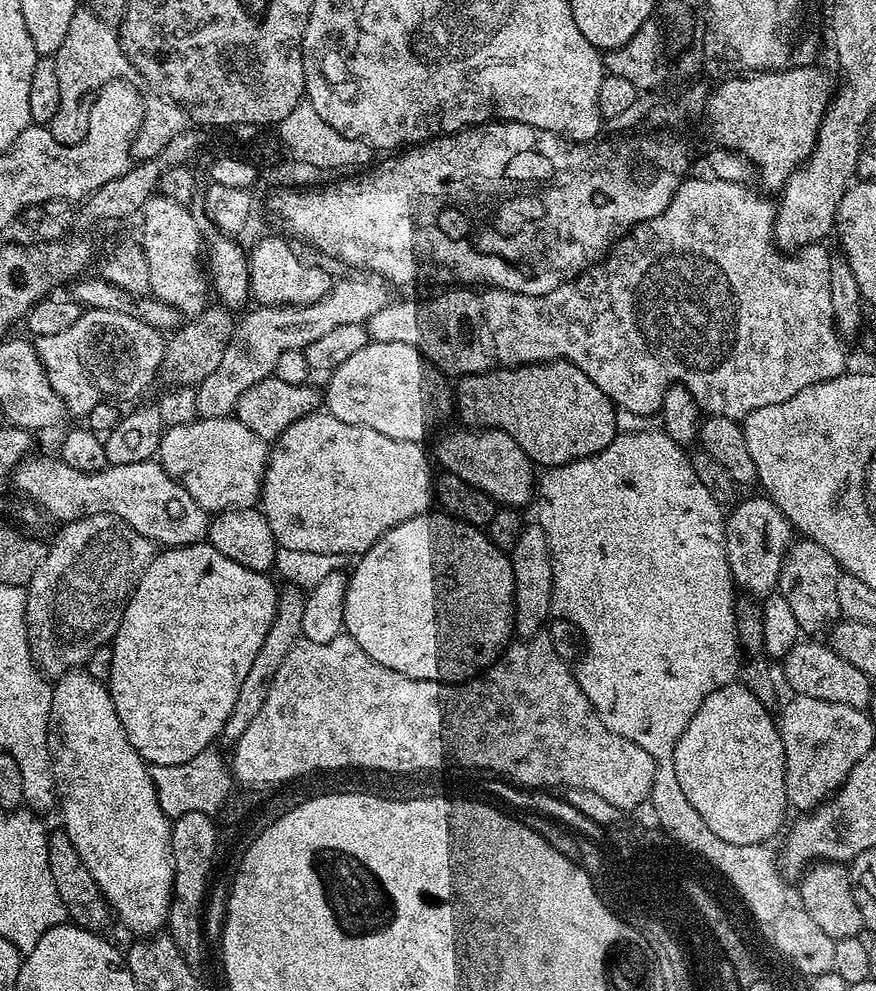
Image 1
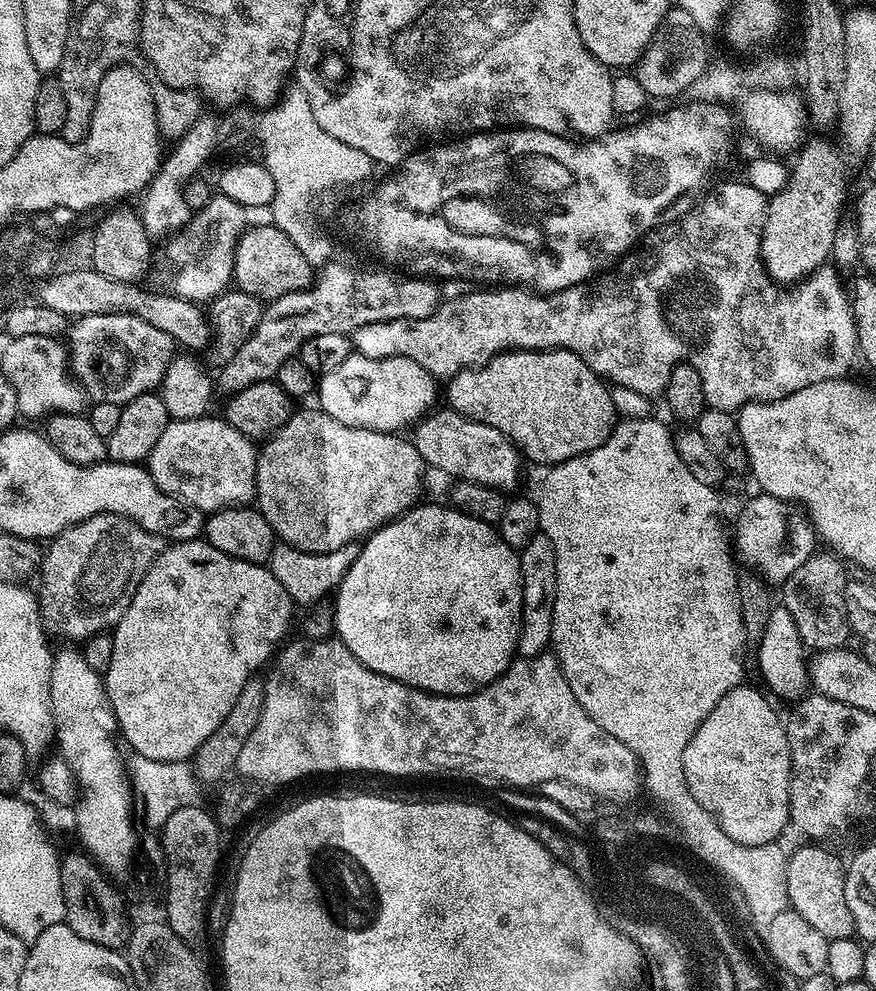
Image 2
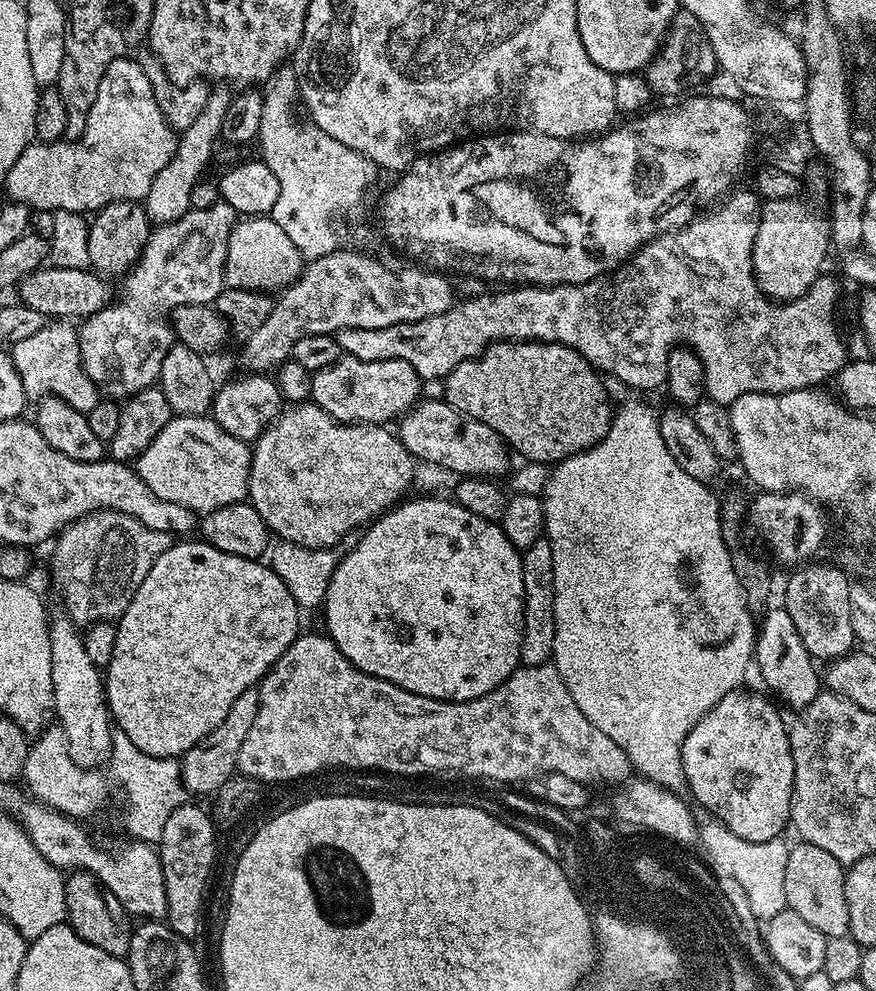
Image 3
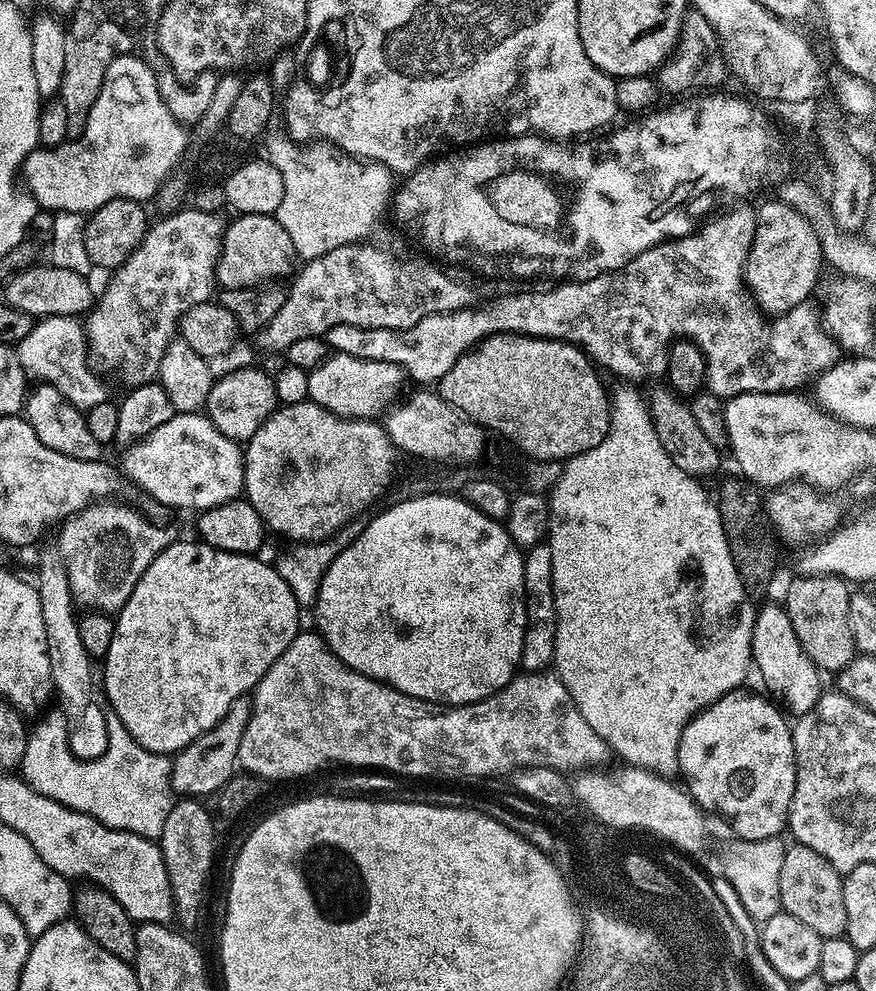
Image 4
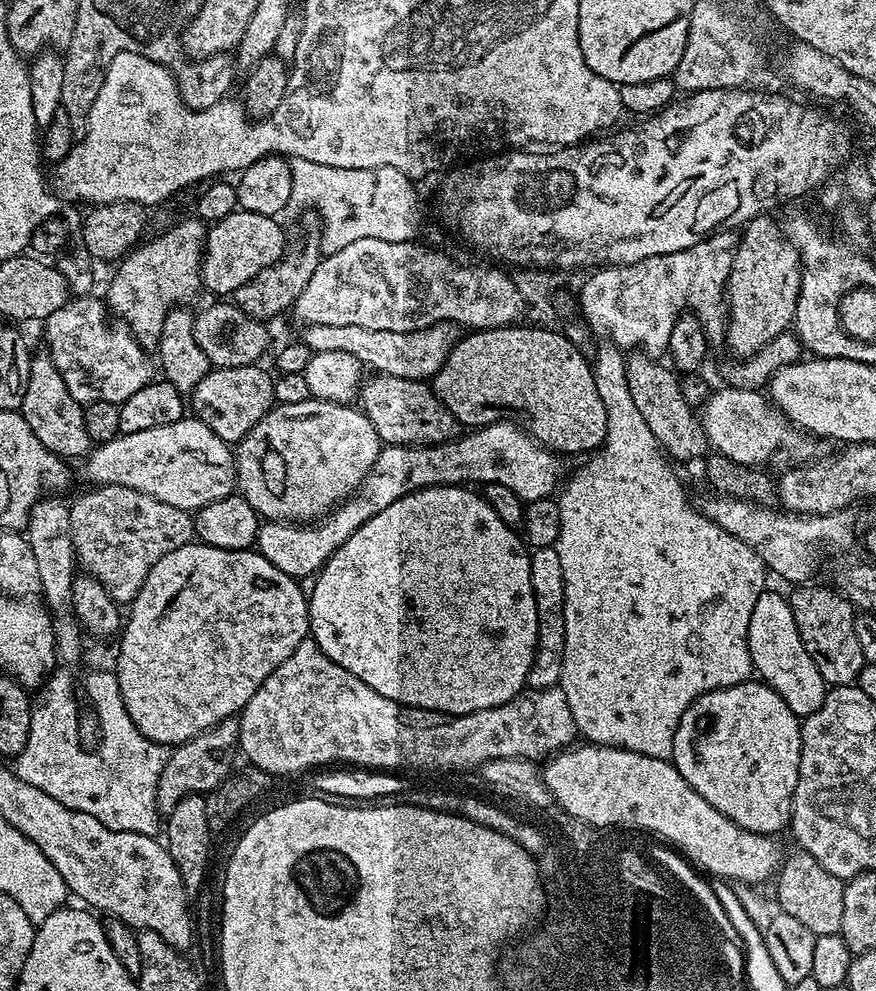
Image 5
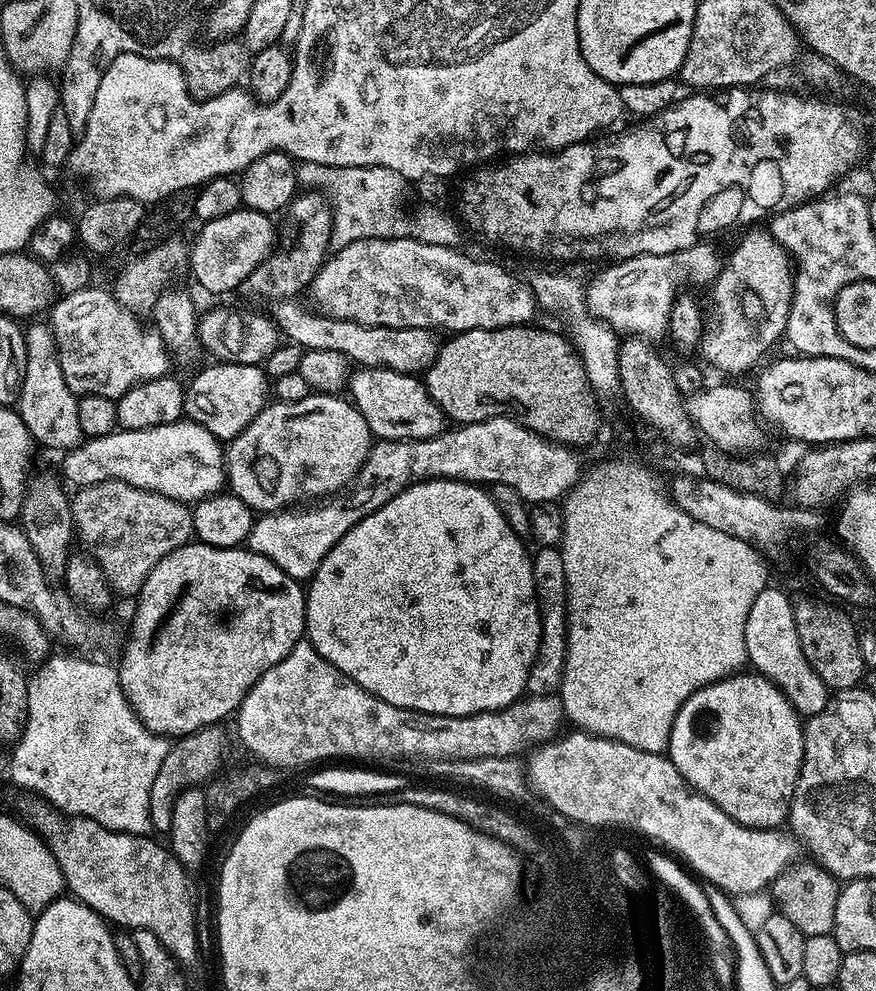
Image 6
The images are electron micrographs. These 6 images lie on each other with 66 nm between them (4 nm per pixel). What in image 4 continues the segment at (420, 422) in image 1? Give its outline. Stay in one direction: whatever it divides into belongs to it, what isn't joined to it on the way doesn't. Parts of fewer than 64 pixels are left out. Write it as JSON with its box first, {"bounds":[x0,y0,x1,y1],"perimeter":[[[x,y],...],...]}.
{"bounds":[308,352,406,420],"perimeter":[[[341,352],[329,355],[327,360],[309,371],[308,377],[308,399],[330,410],[335,416],[346,416],[349,420],[379,417],[397,399],[396,391],[399,390],[400,383],[405,383],[406,380],[404,371],[392,362],[363,360]]]}

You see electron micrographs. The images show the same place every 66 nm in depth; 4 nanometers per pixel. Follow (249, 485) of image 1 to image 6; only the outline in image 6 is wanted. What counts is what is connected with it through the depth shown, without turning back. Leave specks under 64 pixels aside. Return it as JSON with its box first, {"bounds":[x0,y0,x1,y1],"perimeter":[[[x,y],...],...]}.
{"bounds":[61,420,226,504],"perimeter":[[[189,420],[146,430],[121,429],[110,435],[89,437],[63,456],[61,475],[69,485],[74,484],[73,487],[79,489],[96,485],[100,481],[118,480],[176,501],[193,504],[217,494],[226,484],[226,464],[221,441],[205,427]]]}

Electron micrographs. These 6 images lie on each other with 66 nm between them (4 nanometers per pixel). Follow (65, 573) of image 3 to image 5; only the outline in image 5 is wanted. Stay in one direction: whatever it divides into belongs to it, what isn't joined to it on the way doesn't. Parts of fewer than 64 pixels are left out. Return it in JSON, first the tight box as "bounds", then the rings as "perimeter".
{"bounds":[70,484,194,606],"perimeter":[[[102,484],[92,490],[93,492],[82,493],[70,504],[72,545],[76,551],[76,559],[87,575],[102,582],[106,594],[116,601],[117,605],[128,606],[135,600],[138,590],[142,590],[153,566],[166,554],[170,554],[170,550],[178,550],[193,539],[194,520],[187,511],[179,509],[178,506],[167,505],[150,494],[128,486]]]}

